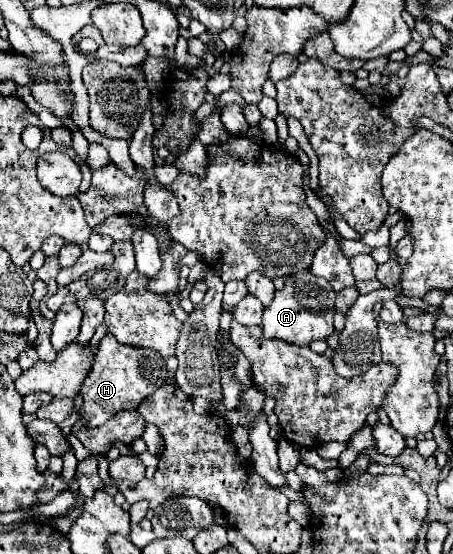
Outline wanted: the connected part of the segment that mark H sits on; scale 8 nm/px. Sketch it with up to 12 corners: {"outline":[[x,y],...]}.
{"outline":[[105,335],[81,421],[103,425],[167,381],[157,351]]}

